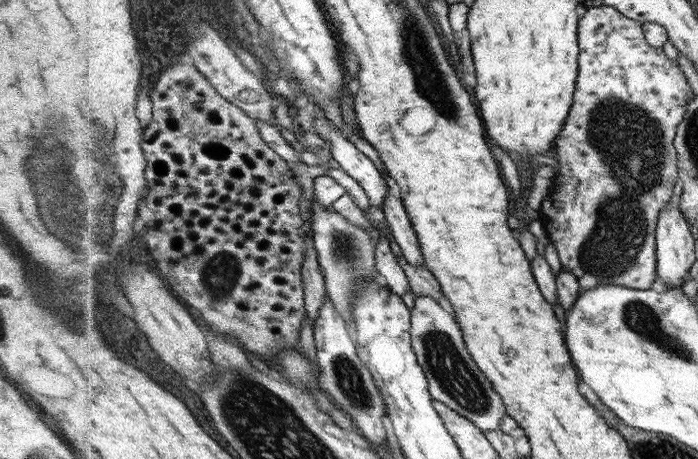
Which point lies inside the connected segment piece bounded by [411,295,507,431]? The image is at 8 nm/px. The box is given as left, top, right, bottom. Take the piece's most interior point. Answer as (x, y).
(455, 379)

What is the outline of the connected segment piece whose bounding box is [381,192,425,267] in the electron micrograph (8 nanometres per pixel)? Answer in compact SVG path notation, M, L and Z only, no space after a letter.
M389 192L386 201L382 203L383 213L387 224L392 230L395 241L399 244L404 258L413 265L425 266L423 254L403 201Z

